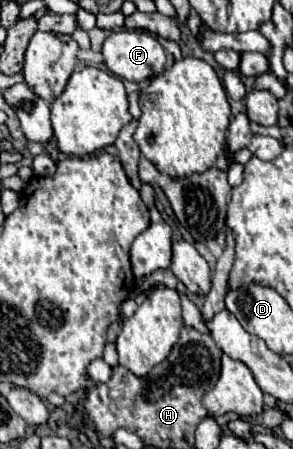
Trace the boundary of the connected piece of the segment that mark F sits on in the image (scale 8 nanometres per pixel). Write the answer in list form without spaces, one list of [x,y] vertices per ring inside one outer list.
[[[118,29],[102,43],[104,65],[128,81],[144,81],[162,73],[166,55],[162,45],[146,31]]]

